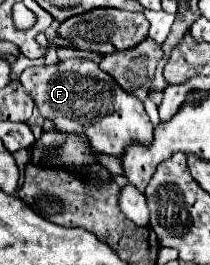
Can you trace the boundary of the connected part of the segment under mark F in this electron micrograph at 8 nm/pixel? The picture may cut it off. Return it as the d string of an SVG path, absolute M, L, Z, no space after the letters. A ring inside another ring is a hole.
M69 59L57 65L29 67L21 73L21 83L45 119L59 131L87 135L91 147L101 153L121 157L127 145L151 145L153 125L143 103L133 95L127 95L111 75L101 71L99 65L89 59Z

